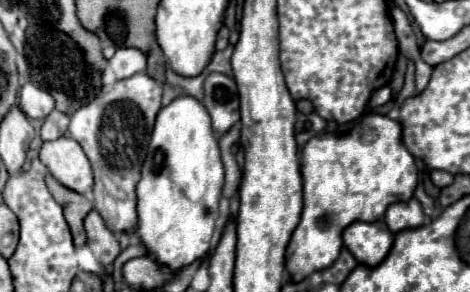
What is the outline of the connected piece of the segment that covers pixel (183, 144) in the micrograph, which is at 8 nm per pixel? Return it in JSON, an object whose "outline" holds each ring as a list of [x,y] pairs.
{"outline":[[[180,96],[172,100],[168,106],[160,108],[156,116],[156,126],[152,132],[152,140],[148,144],[148,154],[142,164],[142,178],[136,186],[138,194],[138,226],[136,236],[140,244],[146,248],[148,256],[154,258],[158,266],[170,268],[178,274],[184,266],[190,266],[196,260],[202,260],[210,254],[210,242],[216,230],[216,220],[220,216],[220,194],[224,184],[224,166],[220,160],[218,138],[212,134],[212,126],[208,122],[208,112],[204,106],[190,96]]]}

